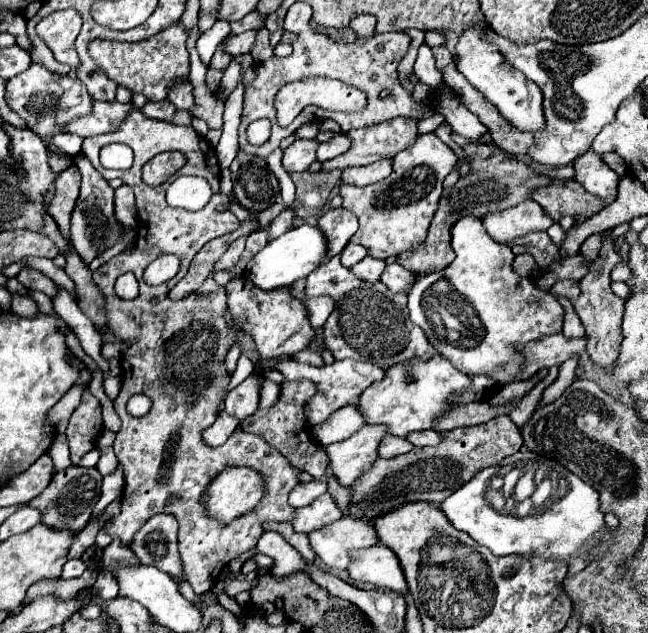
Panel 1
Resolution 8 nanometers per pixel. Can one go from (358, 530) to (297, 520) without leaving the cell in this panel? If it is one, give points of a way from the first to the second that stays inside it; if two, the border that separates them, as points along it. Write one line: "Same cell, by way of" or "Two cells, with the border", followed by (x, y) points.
Two cells, with the border (307, 534), (310, 533), (310, 531), (315, 531), (316, 529), (322, 528), (323, 526), (332, 524), (334, 523), (334, 521), (339, 521), (343, 516)

